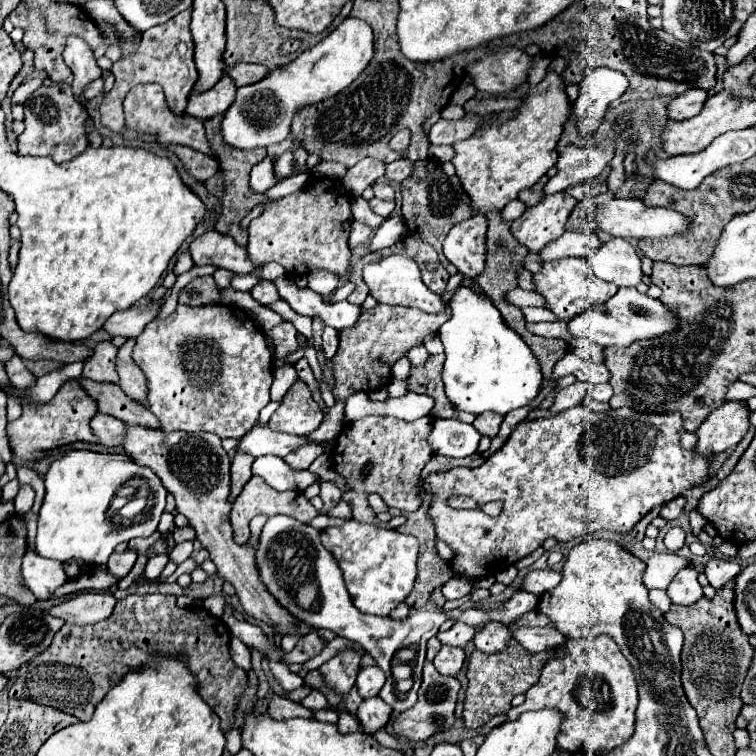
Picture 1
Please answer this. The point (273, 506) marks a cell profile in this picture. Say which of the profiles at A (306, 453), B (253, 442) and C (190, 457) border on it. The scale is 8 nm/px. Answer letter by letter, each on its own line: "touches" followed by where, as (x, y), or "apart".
A: apart
B: apart
C: touches (232, 529)

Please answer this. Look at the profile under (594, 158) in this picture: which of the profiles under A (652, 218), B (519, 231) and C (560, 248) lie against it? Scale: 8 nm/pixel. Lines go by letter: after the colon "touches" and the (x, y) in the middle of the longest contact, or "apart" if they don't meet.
A: apart
B: touches (554, 193)
C: apart

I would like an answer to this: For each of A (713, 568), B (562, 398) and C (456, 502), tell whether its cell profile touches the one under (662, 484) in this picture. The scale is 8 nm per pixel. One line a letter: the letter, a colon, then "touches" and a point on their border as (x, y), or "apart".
A: apart
B: touches (568, 409)
C: touches (462, 509)

